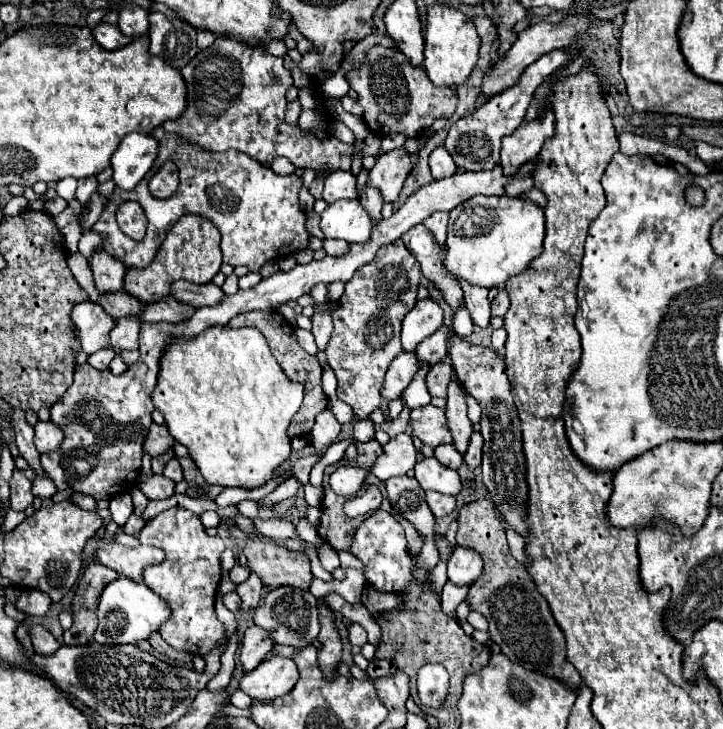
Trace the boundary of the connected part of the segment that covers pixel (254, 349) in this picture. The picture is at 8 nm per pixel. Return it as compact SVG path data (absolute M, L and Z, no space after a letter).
M210 327L204 335L198 335L196 339L190 339L188 343L174 343L172 347L168 347L168 351L164 353L164 359L160 361L160 379L158 379L158 385L156 385L156 391L154 391L152 397L154 397L156 409L160 409L164 413L170 435L188 449L190 457L194 459L196 467L200 469L200 473L202 473L202 477L206 479L208 485L258 489L258 487L264 487L270 479L282 479L284 481L284 479L290 477L290 471L276 471L276 467L280 467L284 461L288 461L288 457L292 453L290 437L288 437L288 425L302 405L302 393L304 393L304 385L288 379L288 375L282 371L282 367L276 363L274 355L270 353L270 347L268 347L264 335L260 335L260 331L256 331L256 329Z

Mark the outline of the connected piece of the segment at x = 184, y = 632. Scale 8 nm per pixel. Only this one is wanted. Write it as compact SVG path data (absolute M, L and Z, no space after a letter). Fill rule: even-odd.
M174 507L146 521L140 531L140 543L156 545L166 553L164 563L152 565L144 571L144 583L172 607L170 623L160 629L162 639L178 651L190 651L204 657L218 645L220 639L224 639L224 627L214 613L216 589L222 577L220 555L226 549L224 539L210 537L200 517L192 511Z

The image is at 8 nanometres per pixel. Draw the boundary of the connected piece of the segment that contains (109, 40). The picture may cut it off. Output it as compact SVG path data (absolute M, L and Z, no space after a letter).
M98 23L92 33L94 33L94 39L96 39L104 49L110 49L110 51L112 51L112 49L120 49L120 47L124 47L126 43L132 41L130 37L122 35L116 25L110 25L110 23Z

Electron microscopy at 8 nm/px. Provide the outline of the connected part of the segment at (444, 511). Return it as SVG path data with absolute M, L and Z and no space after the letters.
M426 491L426 503L434 517L444 517L450 515L456 507L456 497L454 495L440 495L436 491Z

